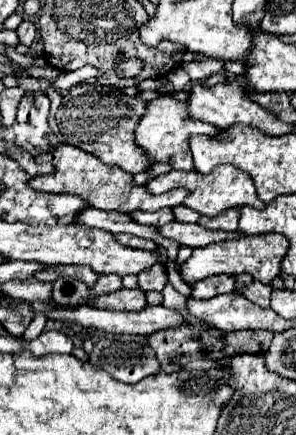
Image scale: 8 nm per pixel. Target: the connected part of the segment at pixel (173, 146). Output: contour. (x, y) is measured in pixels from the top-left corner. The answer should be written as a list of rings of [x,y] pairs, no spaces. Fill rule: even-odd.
[[[160,94],[156,100],[150,100],[146,106],[146,116],[140,120],[136,128],[136,142],[154,162],[168,162],[174,170],[194,170],[194,160],[190,152],[190,136],[206,134],[218,136],[218,128],[194,120],[186,114],[186,104],[178,102],[170,94]]]

